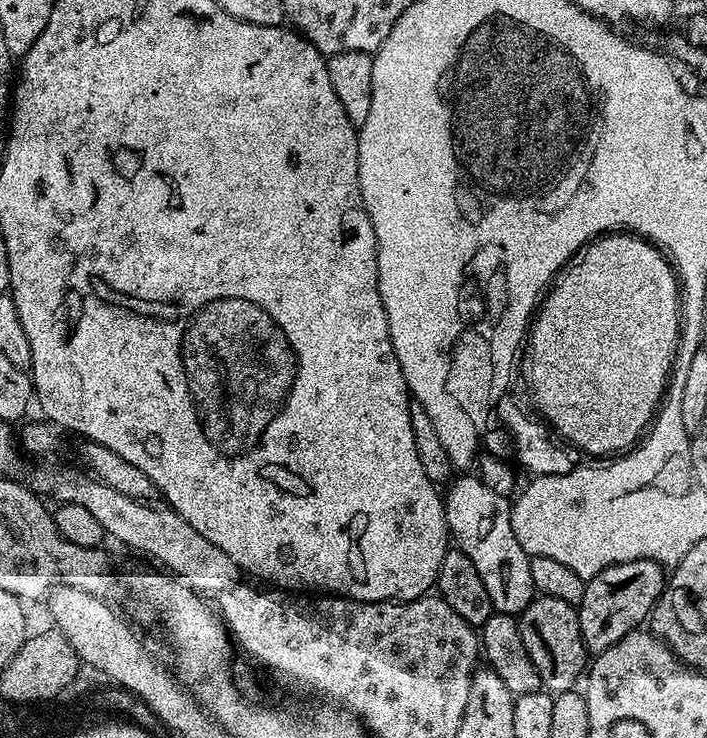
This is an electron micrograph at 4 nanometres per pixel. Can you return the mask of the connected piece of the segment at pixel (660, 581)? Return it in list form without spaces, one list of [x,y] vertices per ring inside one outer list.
[[[635,560],[622,562],[602,570],[593,580],[584,585],[582,602],[578,606],[580,629],[585,649],[589,653],[605,652],[614,642],[618,642],[628,632],[637,631],[640,624],[649,619],[652,607],[664,593],[666,572],[654,560]]]

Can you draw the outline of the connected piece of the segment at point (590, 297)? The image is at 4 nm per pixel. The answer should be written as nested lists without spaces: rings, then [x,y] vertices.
[[[604,234],[595,240],[588,241],[556,273],[538,311],[535,313],[534,319],[531,321],[530,331],[526,336],[528,384],[532,387],[532,400],[541,413],[536,412],[547,421],[552,432],[561,441],[571,445],[573,449],[581,448],[582,451],[589,452],[592,456],[604,456],[607,452],[620,454],[631,449],[645,435],[646,429],[651,425],[663,401],[668,386],[668,377],[672,374],[672,362],[676,359],[676,342],[679,338],[680,294],[678,277],[671,263],[666,259],[665,253],[636,234]]]

